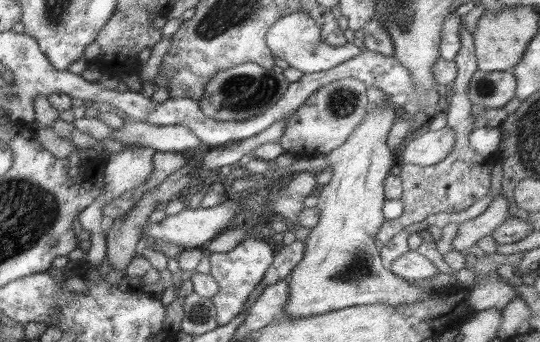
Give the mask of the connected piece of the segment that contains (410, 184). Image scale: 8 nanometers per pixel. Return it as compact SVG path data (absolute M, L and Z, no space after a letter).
M463 22L460 23L460 49L454 56L456 66L456 77L454 81L454 91L450 104L443 111L446 117L446 125L454 131L455 141L450 154L439 163L432 166L421 167L420 165L411 165L410 163L401 163L398 167L401 180L400 202L403 204L403 213L391 219L384 221L379 227L375 246L378 250L388 243L388 240L394 237L396 233L412 225L421 222L428 216L437 213L459 213L472 206L478 199L483 199L489 193L490 189L490 167L484 163L484 158L477 155L469 145L469 133L474 129L472 118L470 118L470 107L473 103L466 96L466 87L476 71L476 56L473 46L473 34L466 30Z

